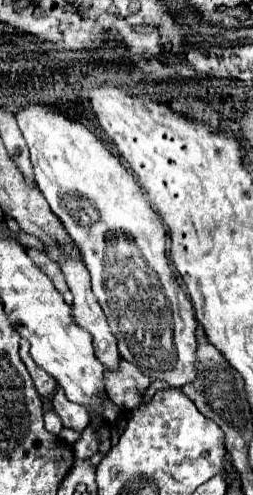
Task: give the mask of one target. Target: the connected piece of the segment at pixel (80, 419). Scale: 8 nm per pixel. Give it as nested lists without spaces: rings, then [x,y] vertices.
[[[57,389],[57,391],[55,391],[51,403],[53,403],[53,411],[61,417],[63,427],[71,427],[71,429],[75,429],[75,431],[83,431],[83,429],[87,427],[89,415],[87,415],[85,407],[81,407],[81,405],[77,405],[77,403],[69,401],[69,399],[65,397],[65,391],[63,391],[63,389]]]

